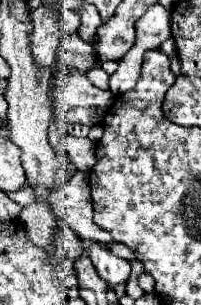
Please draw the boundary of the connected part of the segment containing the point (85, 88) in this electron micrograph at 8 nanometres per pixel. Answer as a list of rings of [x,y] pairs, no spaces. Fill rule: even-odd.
[[[57,65],[53,77],[53,113],[57,125],[67,123],[67,113],[73,107],[111,107],[115,99],[111,91],[97,89],[83,73],[69,65]]]

